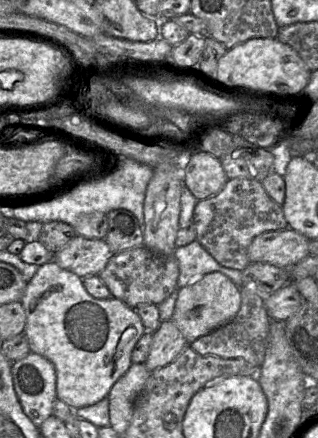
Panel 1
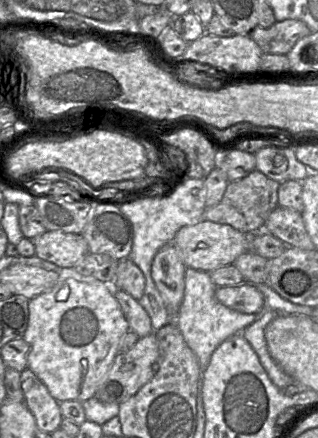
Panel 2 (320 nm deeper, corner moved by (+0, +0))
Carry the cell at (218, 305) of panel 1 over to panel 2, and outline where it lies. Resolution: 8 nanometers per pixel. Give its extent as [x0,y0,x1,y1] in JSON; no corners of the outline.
[23,268,130,402]

